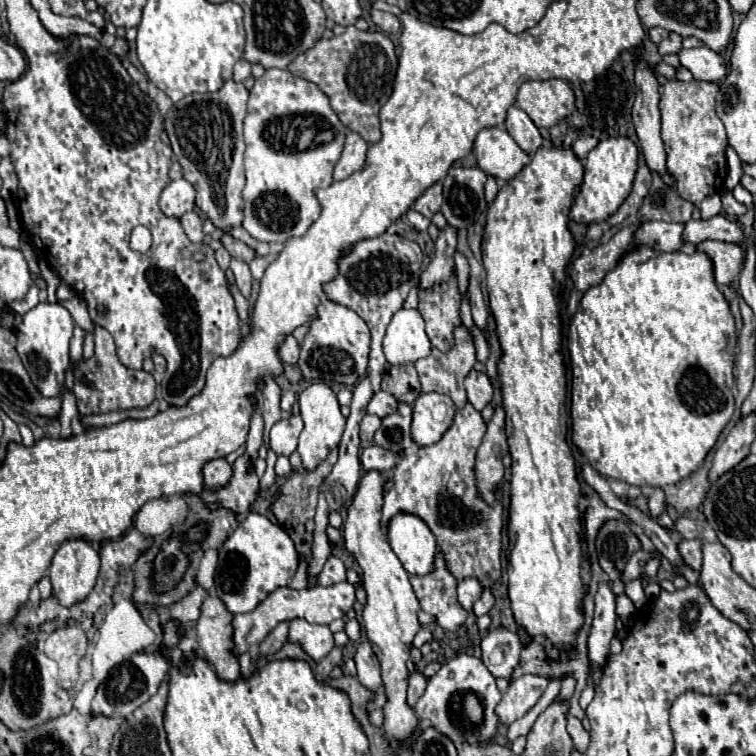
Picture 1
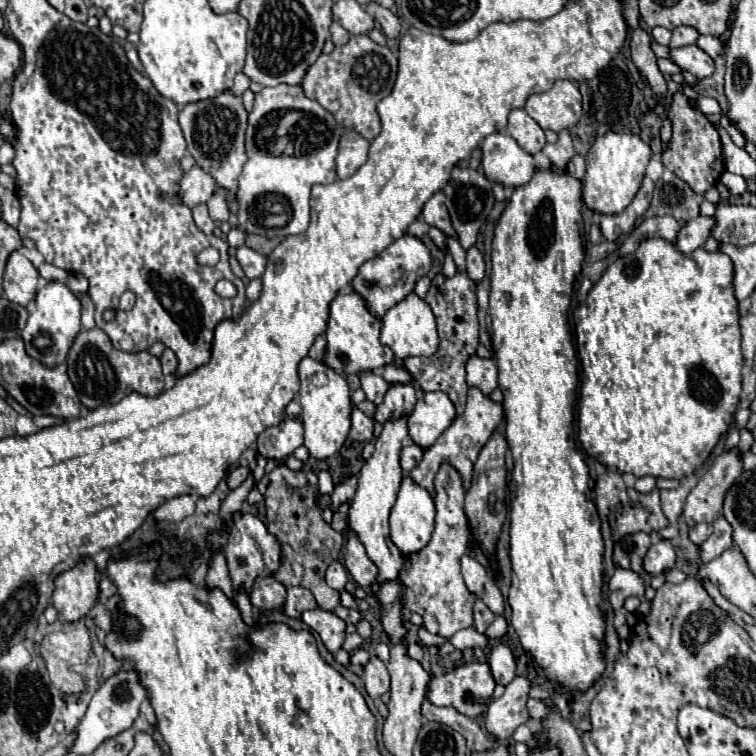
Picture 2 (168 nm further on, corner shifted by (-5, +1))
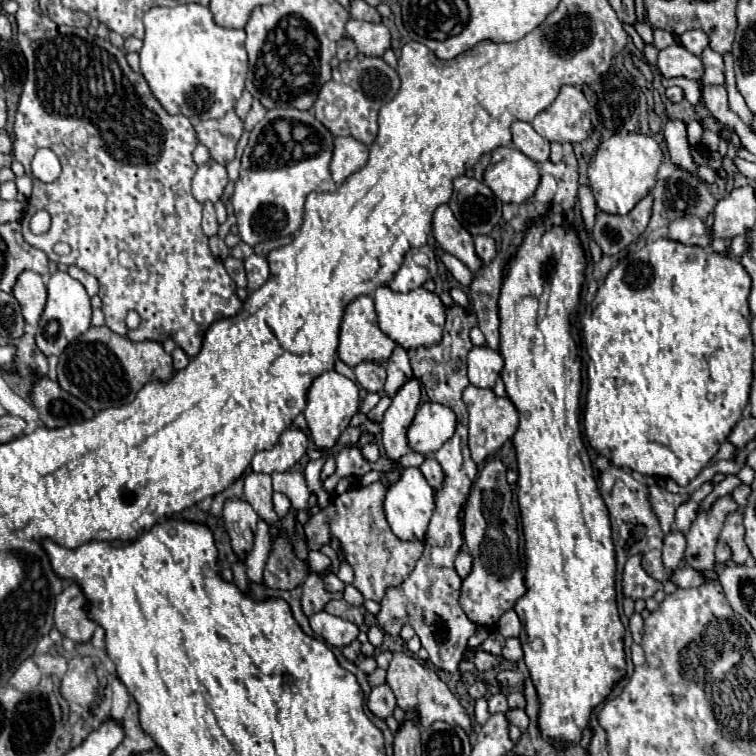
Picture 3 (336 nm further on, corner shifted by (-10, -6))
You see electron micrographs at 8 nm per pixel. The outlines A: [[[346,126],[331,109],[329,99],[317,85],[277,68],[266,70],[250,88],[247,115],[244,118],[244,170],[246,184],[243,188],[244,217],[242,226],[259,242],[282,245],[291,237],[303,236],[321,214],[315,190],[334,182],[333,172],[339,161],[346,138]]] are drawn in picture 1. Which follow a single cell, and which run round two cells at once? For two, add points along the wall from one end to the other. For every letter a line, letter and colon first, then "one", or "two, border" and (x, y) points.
A: one

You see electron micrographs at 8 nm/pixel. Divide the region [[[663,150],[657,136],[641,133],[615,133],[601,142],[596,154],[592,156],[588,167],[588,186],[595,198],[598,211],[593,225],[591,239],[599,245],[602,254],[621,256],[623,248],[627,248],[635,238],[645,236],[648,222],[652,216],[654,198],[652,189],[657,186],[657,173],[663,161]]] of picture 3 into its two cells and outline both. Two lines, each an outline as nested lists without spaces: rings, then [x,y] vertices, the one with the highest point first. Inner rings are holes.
[[[615,133],[601,142],[588,167],[588,186],[598,209],[624,215],[657,186],[657,173],[663,161],[657,136],[641,133]]]
[[[650,193],[638,202],[631,212],[624,215],[609,214],[598,209],[591,239],[599,245],[601,253],[621,256],[621,250],[627,248],[635,238],[639,238],[639,234],[645,236],[652,216],[653,202],[653,195]]]

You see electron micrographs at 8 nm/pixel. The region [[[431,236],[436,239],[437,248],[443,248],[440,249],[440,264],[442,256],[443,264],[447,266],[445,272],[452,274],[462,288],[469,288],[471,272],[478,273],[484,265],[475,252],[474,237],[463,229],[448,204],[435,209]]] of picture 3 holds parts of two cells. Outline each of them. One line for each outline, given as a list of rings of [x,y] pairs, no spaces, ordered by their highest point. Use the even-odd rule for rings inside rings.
[[[448,204],[435,209],[431,236],[436,239],[437,248],[443,248],[441,252],[455,256],[471,272],[478,273],[484,266],[475,252],[474,237],[467,229],[463,229]]]
[[[441,252],[440,254],[440,264],[441,264],[441,256],[443,257],[443,264],[447,266],[445,272],[452,274],[455,277],[455,280],[462,286],[462,288],[469,288],[472,283],[472,273],[461,260],[455,258],[455,256],[451,254],[446,254]]]

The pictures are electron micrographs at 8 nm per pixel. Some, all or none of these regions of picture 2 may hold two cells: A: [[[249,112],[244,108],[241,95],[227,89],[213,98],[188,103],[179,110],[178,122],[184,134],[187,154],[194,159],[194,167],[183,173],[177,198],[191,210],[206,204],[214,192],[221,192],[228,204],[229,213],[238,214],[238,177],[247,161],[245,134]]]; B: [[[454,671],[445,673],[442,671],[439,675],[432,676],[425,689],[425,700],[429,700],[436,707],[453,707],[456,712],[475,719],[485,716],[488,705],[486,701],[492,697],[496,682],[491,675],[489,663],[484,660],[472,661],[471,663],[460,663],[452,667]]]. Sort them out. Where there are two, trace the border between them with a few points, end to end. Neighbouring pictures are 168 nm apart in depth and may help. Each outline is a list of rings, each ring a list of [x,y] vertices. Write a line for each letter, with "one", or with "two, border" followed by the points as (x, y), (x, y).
A: two, border (195, 164), (213, 179), (216, 190)
B: one

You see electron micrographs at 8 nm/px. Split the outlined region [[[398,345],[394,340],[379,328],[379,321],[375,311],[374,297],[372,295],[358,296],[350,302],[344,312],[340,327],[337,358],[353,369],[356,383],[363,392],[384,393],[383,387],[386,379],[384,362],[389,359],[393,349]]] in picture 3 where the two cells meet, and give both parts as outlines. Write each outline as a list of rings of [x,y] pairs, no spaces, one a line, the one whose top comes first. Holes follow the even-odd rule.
[[[372,295],[358,296],[350,302],[345,309],[340,327],[339,345],[336,353],[338,359],[351,368],[354,368],[361,362],[375,361],[384,363],[397,346],[396,342],[387,337],[387,334],[383,333],[381,328],[379,328]]]
[[[368,361],[357,364],[353,369],[356,383],[363,392],[384,393],[383,387],[386,379],[384,363]]]

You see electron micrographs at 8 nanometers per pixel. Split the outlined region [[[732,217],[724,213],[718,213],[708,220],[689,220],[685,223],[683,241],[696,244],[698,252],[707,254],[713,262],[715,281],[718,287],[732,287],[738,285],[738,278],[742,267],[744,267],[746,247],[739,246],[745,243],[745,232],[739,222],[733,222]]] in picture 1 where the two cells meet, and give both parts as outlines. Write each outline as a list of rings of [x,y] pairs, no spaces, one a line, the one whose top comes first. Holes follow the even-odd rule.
[[[718,213],[708,220],[689,220],[685,223],[683,241],[691,244],[704,243],[707,240],[716,240],[727,243],[745,243],[745,232],[739,222],[733,222],[732,217]]]
[[[707,240],[696,245],[698,252],[707,254],[713,262],[715,281],[718,287],[738,285],[738,278],[744,267],[746,247],[737,243]]]

